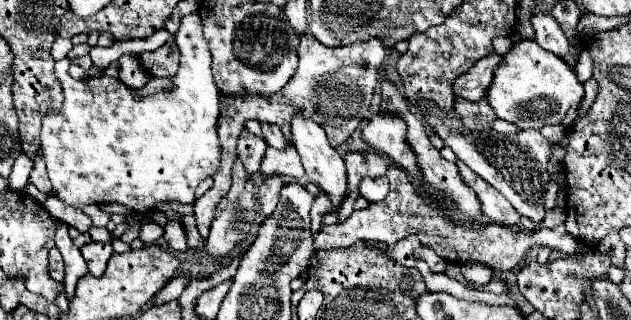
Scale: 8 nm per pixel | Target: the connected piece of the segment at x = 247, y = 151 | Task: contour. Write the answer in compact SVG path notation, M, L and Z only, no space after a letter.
M242 130L240 138L238 138L238 160L244 164L248 174L258 172L260 162L264 158L266 152L266 142L254 134L250 134L248 130Z

